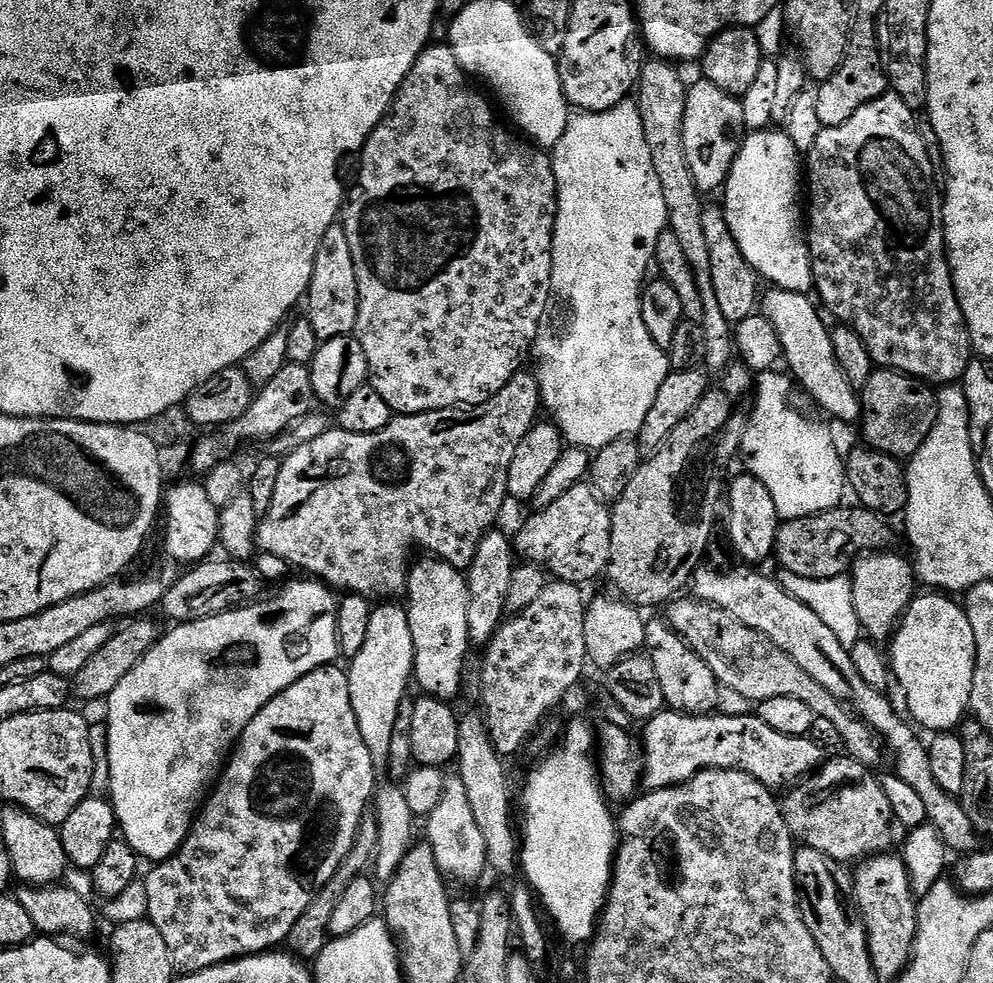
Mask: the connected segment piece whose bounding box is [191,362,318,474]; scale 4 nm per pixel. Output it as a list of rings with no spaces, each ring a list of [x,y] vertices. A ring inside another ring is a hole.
[[[291,362],[282,366],[282,371],[274,378],[270,378],[270,382],[262,385],[259,391],[253,395],[250,410],[246,410],[246,414],[242,414],[242,418],[224,425],[219,430],[209,431],[200,441],[197,439],[191,445],[191,448],[193,447],[193,470],[200,472],[199,474],[206,474],[210,470],[214,470],[214,466],[229,459],[233,455],[232,451],[239,444],[248,444],[251,440],[267,442],[274,439],[275,436],[282,435],[286,429],[297,424],[303,416],[307,416],[309,412],[313,411],[317,404],[311,367],[307,364],[293,364]]]

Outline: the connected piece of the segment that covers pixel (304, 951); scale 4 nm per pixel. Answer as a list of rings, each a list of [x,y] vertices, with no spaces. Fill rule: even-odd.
[[[365,815],[358,826],[358,834],[350,854],[346,854],[346,858],[342,862],[342,866],[338,866],[334,878],[330,878],[330,882],[317,894],[314,902],[310,902],[310,906],[306,906],[306,914],[302,914],[302,918],[298,918],[298,922],[294,922],[294,930],[290,930],[286,941],[287,951],[291,955],[305,962],[312,962],[322,954],[322,950],[328,945],[330,939],[330,917],[337,909],[338,902],[342,902],[342,894],[346,894],[346,889],[350,886],[350,882],[354,882],[354,878],[363,876],[369,871],[370,865],[375,861],[379,851],[380,823],[375,815]]]

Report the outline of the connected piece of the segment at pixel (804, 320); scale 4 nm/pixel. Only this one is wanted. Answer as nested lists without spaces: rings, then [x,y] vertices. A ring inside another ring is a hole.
[[[773,287],[768,291],[772,292],[765,291],[762,296],[762,314],[767,320],[774,322],[774,330],[778,330],[784,350],[783,359],[786,364],[788,360],[792,367],[790,372],[795,383],[801,389],[804,387],[834,419],[859,421],[862,416],[861,397],[846,378],[842,366],[838,366],[832,333],[822,324],[817,301],[811,295],[791,292],[785,288]]]

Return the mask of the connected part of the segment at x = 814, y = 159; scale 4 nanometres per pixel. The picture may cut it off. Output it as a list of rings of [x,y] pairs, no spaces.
[[[885,94],[879,96],[874,102],[870,102],[866,106],[862,106],[862,110],[858,110],[858,114],[854,114],[854,118],[850,118],[846,122],[842,122],[842,126],[834,126],[833,128],[821,127],[818,134],[818,142],[814,142],[814,146],[806,154],[806,196],[812,199],[812,205],[806,208],[806,235],[808,237],[808,247],[812,249],[812,278],[814,281],[814,292],[818,297],[819,303],[825,308],[834,310],[838,314],[838,318],[854,331],[866,342],[866,346],[872,355],[873,365],[881,368],[891,368],[897,372],[904,372],[908,376],[915,376],[917,380],[923,380],[933,386],[952,386],[963,377],[964,371],[967,370],[969,362],[974,359],[974,349],[972,339],[970,338],[970,330],[966,318],[962,314],[962,306],[956,297],[956,287],[952,281],[952,268],[948,264],[948,247],[944,245],[944,198],[945,193],[942,191],[942,184],[936,181],[936,164],[932,161],[932,156],[928,153],[928,144],[924,141],[924,136],[920,133],[920,128],[916,125],[917,113],[910,106],[906,106],[906,102],[901,96],[895,94]]]

